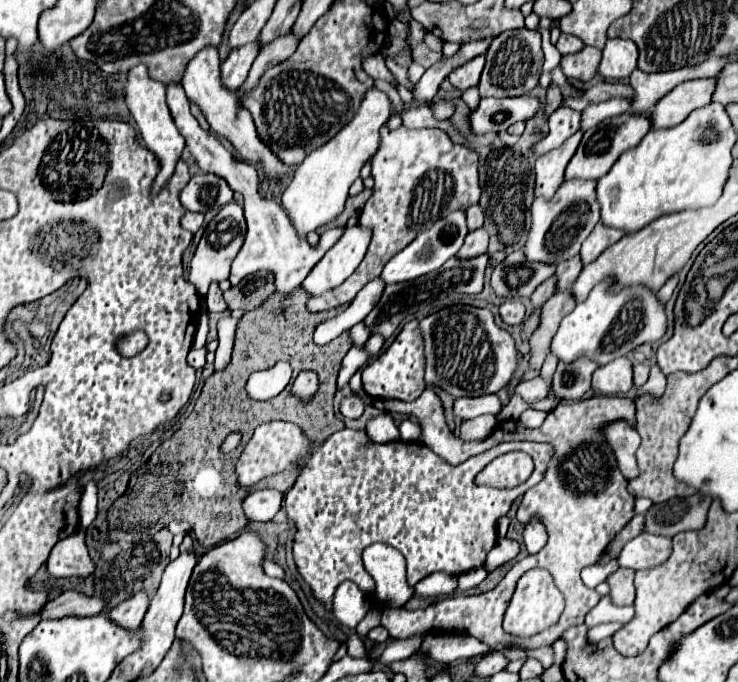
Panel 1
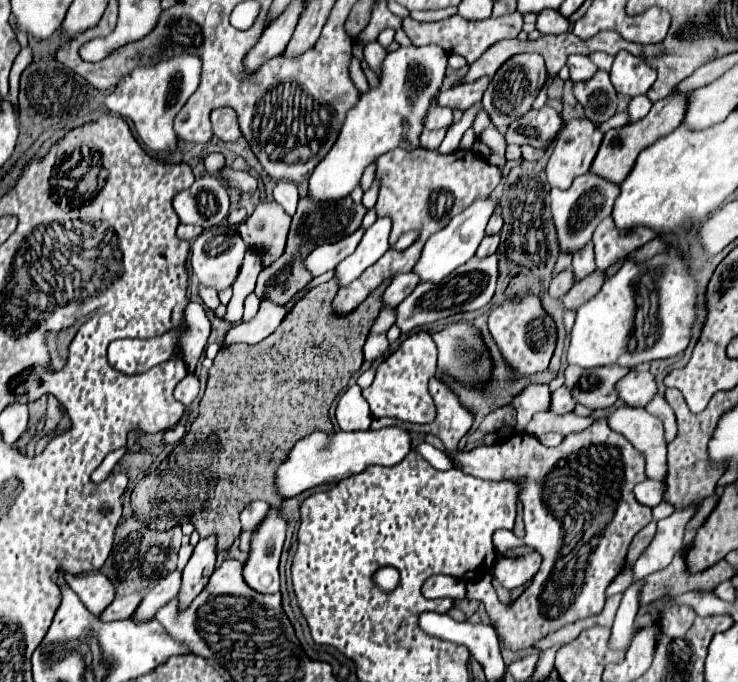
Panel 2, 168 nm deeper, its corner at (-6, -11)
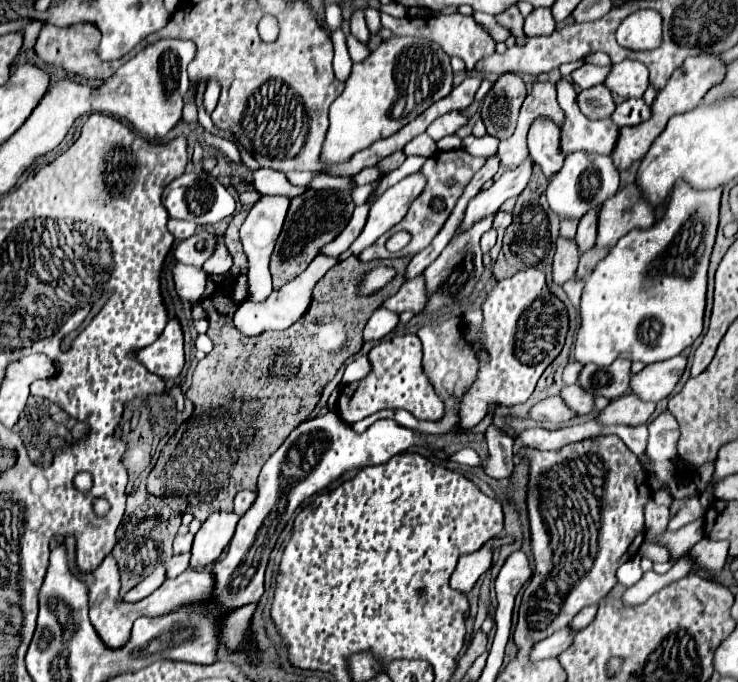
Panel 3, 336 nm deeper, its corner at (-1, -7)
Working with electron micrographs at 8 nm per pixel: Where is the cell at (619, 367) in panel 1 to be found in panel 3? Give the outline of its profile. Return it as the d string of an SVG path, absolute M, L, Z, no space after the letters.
M675 356L671 360L645 366L639 374L631 374L631 392L645 402L659 402L667 398L683 374L685 362L685 356Z

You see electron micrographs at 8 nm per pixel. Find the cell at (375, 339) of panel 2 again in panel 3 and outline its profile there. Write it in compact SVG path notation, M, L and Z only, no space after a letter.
M383 308L375 310L373 316L369 318L367 326L365 326L365 332L363 332L363 340L365 342L371 342L371 340L381 340L385 334L389 334L399 322L399 316L395 312L387 312Z

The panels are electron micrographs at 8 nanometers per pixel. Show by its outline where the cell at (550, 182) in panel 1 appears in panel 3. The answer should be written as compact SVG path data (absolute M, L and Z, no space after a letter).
M567 80L557 84L557 100L565 112L565 122L561 126L561 154L569 156L573 152L591 152L591 154L611 154L619 128L605 120L589 120L577 108L577 92Z

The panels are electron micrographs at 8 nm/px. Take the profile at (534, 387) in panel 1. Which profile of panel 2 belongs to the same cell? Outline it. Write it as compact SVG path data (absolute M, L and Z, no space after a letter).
M558 388L552 392L552 406L550 410L554 414L568 414L568 412L574 412L576 408L576 400L572 396L572 392L568 392L568 388Z

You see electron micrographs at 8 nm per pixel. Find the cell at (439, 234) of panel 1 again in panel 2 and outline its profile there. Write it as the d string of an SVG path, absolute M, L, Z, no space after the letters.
M492 196L476 198L464 212L460 212L458 216L454 216L452 222L446 228L442 228L434 236L430 236L430 240L424 246L420 262L414 266L414 272L420 276L422 282L434 282L434 284L438 284L440 280L444 280L446 276L450 276L458 266L466 264L476 254L476 248L478 248L478 244L484 238L486 224L488 224L488 220L490 220L496 204L498 204L498 200L492 198Z

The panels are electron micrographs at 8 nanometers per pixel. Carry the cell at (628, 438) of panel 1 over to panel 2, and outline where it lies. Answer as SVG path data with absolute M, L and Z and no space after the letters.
M646 480L646 482L640 482L636 484L634 488L634 494L636 494L636 500L648 508L654 508L662 502L662 496L664 496L664 484L662 482L654 482L654 480Z

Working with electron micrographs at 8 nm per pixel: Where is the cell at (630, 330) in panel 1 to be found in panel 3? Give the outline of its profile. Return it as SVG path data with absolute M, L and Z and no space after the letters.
M679 180L679 184L675 184L675 192L671 192L671 200L665 208L665 214L659 222L655 222L649 230L635 230L629 232L627 236L623 236L617 246L605 256L605 260L601 260L595 268L595 272L587 278L585 288L583 288L583 296L581 296L581 308L579 308L579 320L581 326L577 330L577 340L575 340L575 360L581 364L599 364L599 366L607 366L611 364L615 358L627 358L631 362L643 362L643 364L651 364L651 362L661 362L673 356L679 356L685 348L689 348L701 334L703 330L703 312L705 312L705 292L707 292L707 266L709 266L709 254L715 242L715 232L717 232L717 220L719 220L719 198L721 198L721 188L715 188L711 192L695 192L693 188L687 188L687 184L683 184L683 180Z

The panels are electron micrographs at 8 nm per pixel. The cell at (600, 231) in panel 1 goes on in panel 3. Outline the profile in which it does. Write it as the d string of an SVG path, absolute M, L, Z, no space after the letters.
M635 184L625 186L597 212L597 244L595 248L611 250L621 236L631 230L647 230L655 224L655 212L645 202L639 200Z

